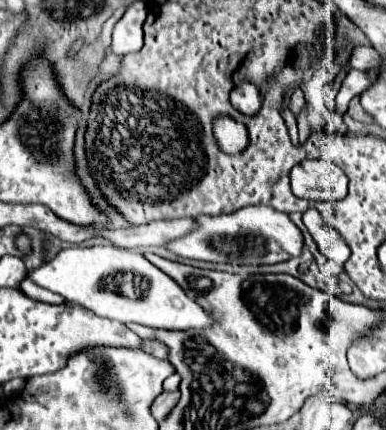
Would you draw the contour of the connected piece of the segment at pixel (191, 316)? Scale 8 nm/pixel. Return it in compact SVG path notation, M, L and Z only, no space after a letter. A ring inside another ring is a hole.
M113 245L63 249L37 271L33 271L33 273L29 271L29 279L33 279L35 283L39 283L45 289L51 289L51 291L63 295L71 303L83 305L85 309L93 311L99 317L121 321L121 323L139 323L139 325L147 325L147 327L177 329L177 331L185 331L185 329L193 329L193 327L207 327L209 323L213 323L213 317L209 317L201 305L197 305L193 299L189 299L177 281L173 281L169 275L165 275L153 263L149 263L141 253L117 249ZM117 273L133 273L133 275L147 277L149 289L143 293L143 297L139 301L133 301L129 297L123 297L117 291L103 287L103 279L115 277Z

